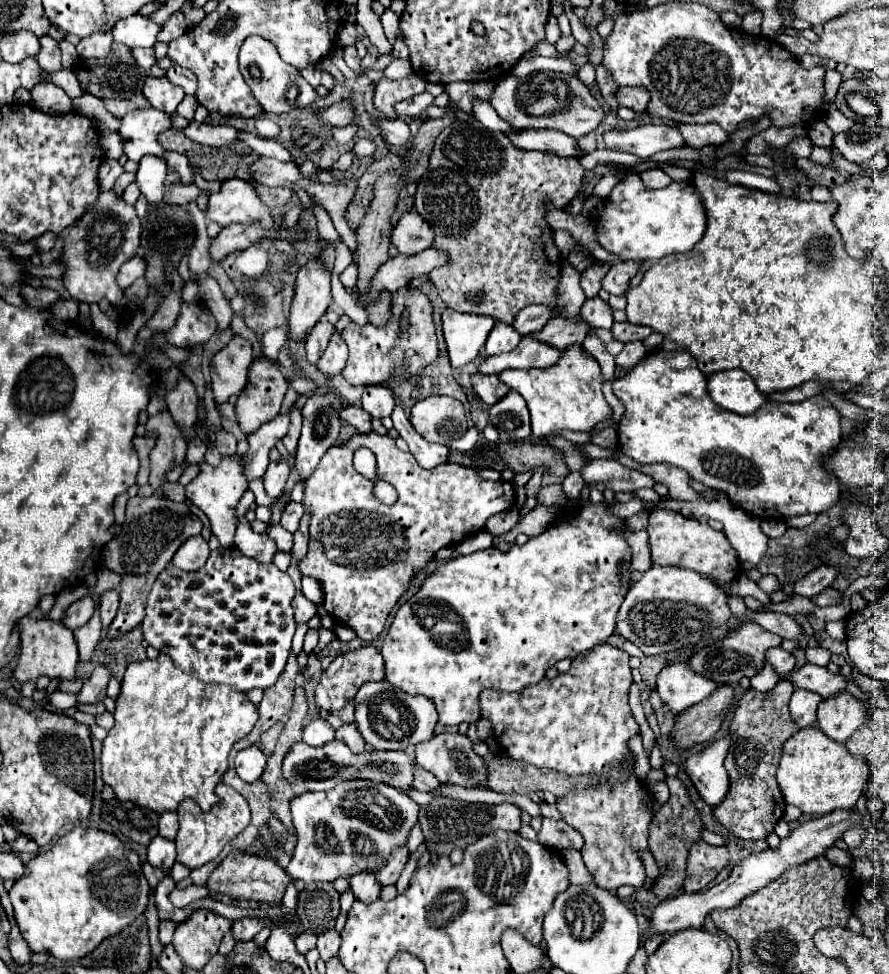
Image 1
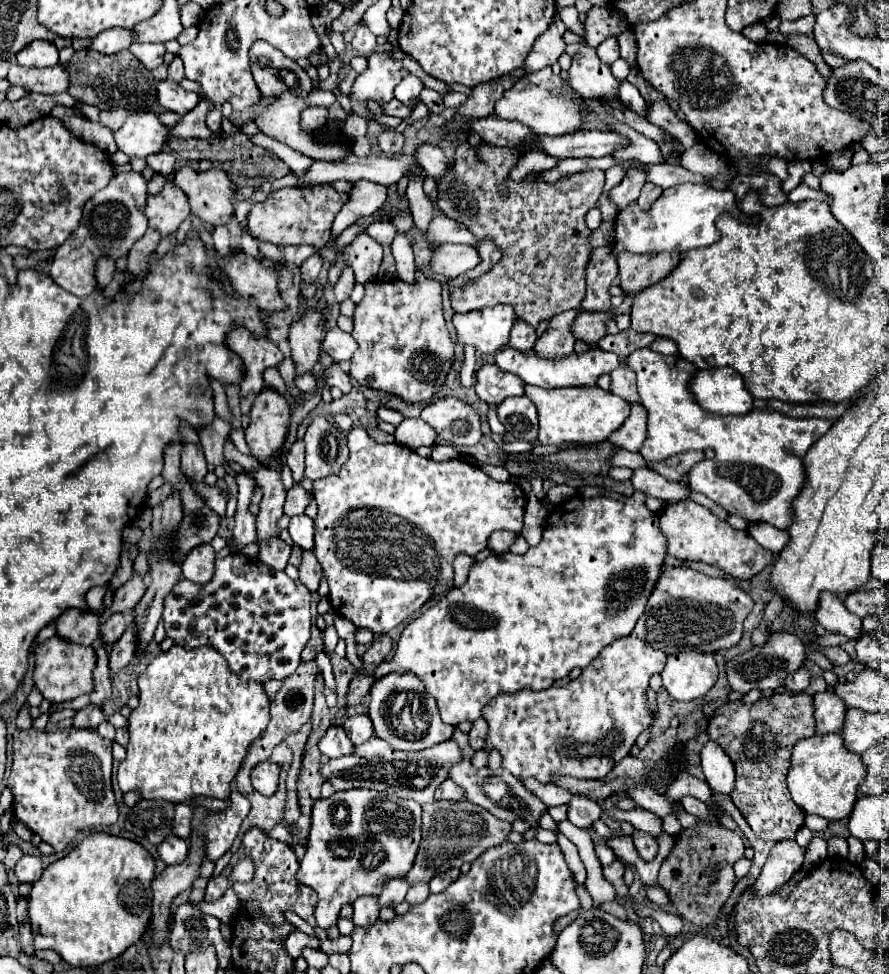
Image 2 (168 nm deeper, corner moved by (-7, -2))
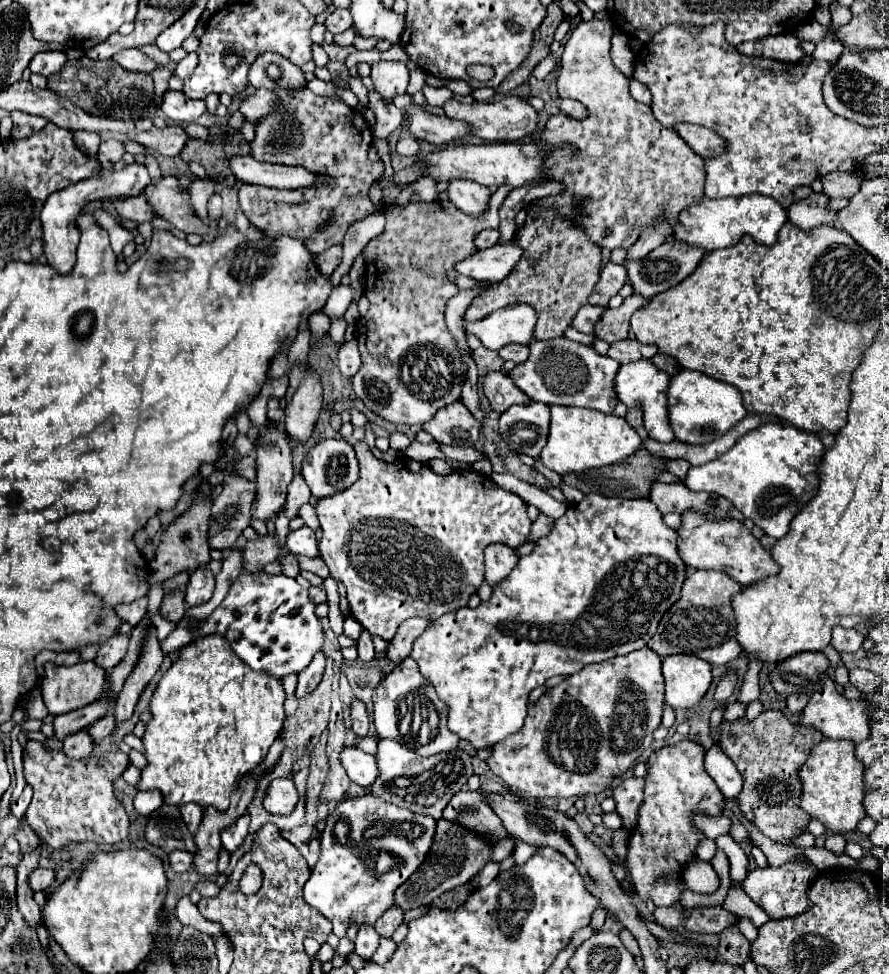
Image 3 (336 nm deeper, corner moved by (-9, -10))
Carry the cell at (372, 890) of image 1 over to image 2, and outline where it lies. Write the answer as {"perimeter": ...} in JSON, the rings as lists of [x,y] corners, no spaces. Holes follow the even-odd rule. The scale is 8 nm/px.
{"perimeter":[[[362,896],[354,902],[354,916],[352,922],[358,928],[370,928],[378,920],[378,898],[376,896]]]}

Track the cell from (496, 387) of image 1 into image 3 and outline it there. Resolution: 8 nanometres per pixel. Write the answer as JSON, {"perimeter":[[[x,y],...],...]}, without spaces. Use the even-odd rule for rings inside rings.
{"perimeter":[[[488,372],[484,378],[484,394],[496,412],[506,412],[514,404],[530,404],[530,398],[510,380],[508,374]]]}

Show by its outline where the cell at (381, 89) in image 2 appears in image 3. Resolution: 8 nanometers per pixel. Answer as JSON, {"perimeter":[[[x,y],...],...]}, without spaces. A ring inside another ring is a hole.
{"perimeter":[[[378,60],[372,62],[372,84],[374,90],[386,100],[392,102],[394,96],[406,94],[406,86],[410,79],[410,70],[402,60]]]}

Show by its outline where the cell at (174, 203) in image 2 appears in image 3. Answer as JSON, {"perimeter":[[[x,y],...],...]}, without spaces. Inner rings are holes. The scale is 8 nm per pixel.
{"perimeter":[[[144,194],[126,198],[126,200],[114,200],[114,206],[122,218],[132,220],[132,222],[150,222],[152,218],[156,218]]]}

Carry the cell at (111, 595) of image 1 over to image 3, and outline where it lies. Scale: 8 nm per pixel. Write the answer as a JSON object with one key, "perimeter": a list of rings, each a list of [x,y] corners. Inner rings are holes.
{"perimeter":[[[114,634],[114,636],[110,636],[110,638],[98,648],[98,654],[96,654],[94,662],[96,662],[98,666],[102,666],[104,670],[112,670],[112,668],[122,660],[122,656],[126,654],[128,642],[130,642],[130,636],[128,636],[128,634]]]}

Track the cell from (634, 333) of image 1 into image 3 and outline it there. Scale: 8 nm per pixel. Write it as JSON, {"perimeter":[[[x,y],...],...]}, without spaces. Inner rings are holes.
{"perimeter":[[[622,340],[618,344],[612,344],[608,350],[608,356],[618,360],[620,364],[640,360],[640,358],[652,358],[658,352],[658,348],[652,344],[640,344],[638,340]]]}

